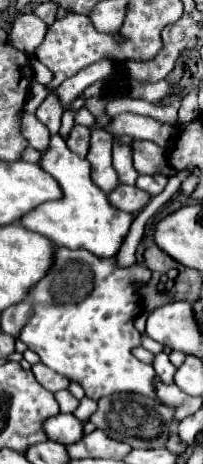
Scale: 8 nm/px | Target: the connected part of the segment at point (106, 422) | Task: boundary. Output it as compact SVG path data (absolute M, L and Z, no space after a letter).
M117 392L103 396L97 402L97 410L91 414L89 422L117 442L133 442L133 448L165 448L169 440L169 426L175 422L175 408L143 394Z

